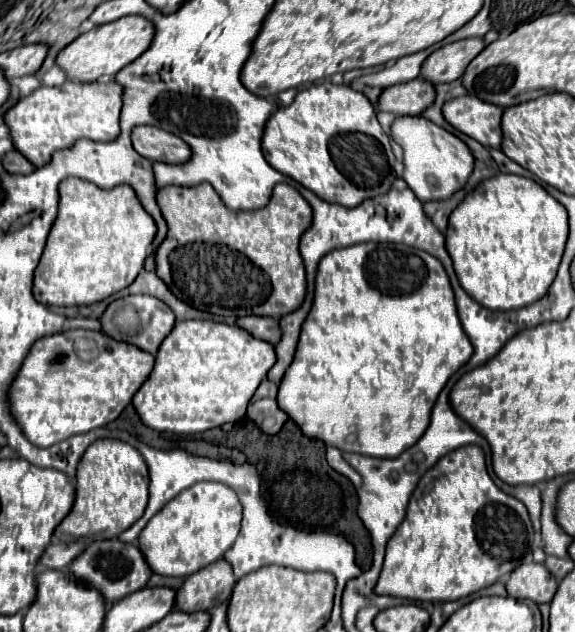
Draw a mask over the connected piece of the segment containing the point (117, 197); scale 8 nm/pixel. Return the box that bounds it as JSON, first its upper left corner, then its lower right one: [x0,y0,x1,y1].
[33,177,155,305]

